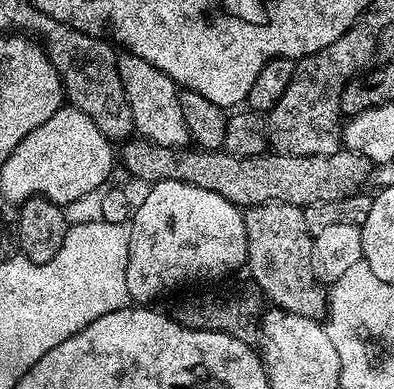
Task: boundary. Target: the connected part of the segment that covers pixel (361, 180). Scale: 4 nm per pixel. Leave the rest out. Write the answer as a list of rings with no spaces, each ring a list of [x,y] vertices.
[[[132,138],[123,145],[124,166],[134,176],[147,182],[177,180],[210,190],[226,198],[237,208],[247,210],[253,204],[293,204],[305,210],[314,204],[341,200],[357,195],[374,172],[374,164],[362,154],[341,150],[329,156],[294,156],[265,154],[231,156],[223,150],[181,150],[158,146],[152,140]]]

